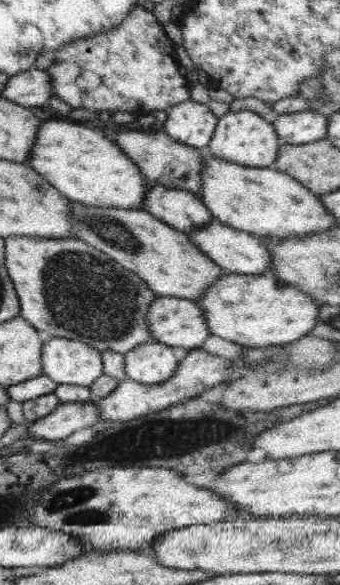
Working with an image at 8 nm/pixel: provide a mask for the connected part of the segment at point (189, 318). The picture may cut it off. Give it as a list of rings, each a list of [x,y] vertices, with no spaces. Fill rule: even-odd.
[[[158,296],[154,299],[148,307],[147,325],[151,337],[169,347],[182,346],[190,350],[198,349],[203,344],[207,344],[207,339],[211,335],[204,311],[197,301],[176,297]]]

